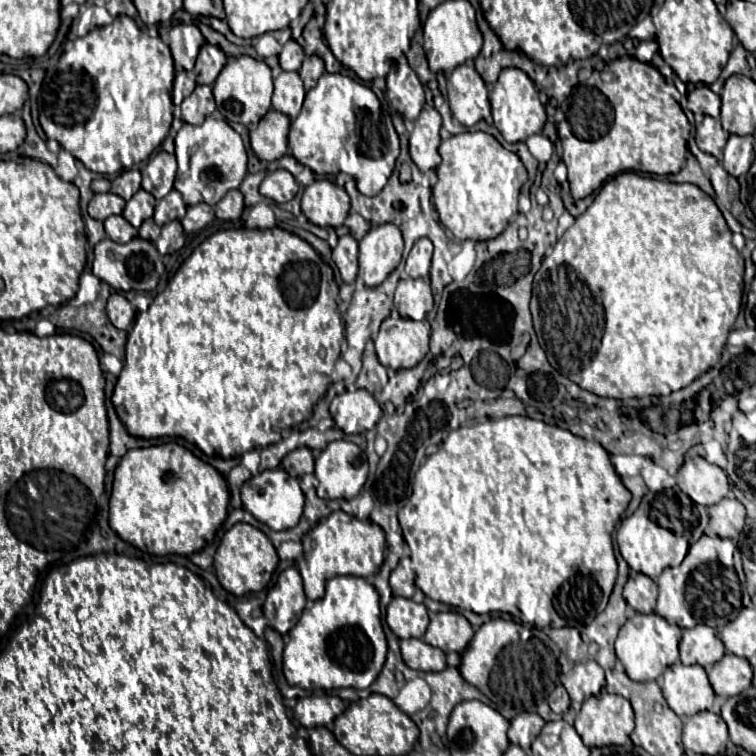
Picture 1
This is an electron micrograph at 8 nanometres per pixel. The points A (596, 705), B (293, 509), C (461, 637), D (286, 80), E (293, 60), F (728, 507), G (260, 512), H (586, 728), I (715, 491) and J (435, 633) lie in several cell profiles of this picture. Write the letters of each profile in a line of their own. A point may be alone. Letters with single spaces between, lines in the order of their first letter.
A H
B G
C J
D
E
F
I

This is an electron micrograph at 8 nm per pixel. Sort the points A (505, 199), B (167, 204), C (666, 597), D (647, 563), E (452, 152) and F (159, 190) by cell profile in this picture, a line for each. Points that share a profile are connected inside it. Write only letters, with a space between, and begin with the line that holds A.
A E
B
C
D
F

